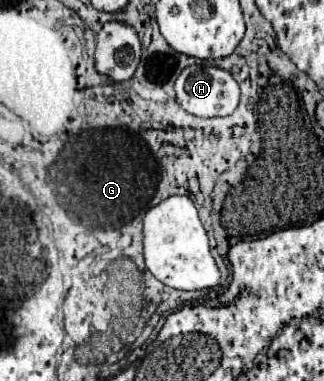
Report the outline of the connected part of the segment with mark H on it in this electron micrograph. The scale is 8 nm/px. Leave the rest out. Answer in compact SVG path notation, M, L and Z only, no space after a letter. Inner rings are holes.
M194 64L182 70L180 78L176 80L176 100L178 104L194 116L200 118L216 118L216 116L228 116L236 110L240 98L240 88L230 72L208 66L208 64Z

